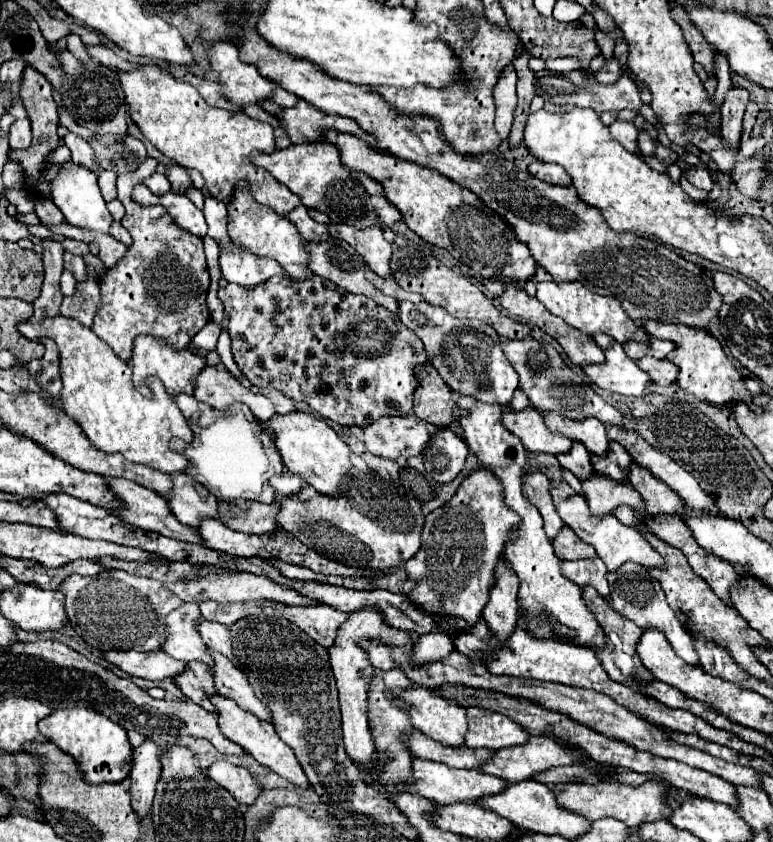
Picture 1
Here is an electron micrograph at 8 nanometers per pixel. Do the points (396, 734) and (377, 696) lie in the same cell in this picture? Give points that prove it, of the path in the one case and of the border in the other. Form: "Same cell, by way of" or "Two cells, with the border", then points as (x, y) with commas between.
Same cell, by way of (379, 713), (372, 698)

